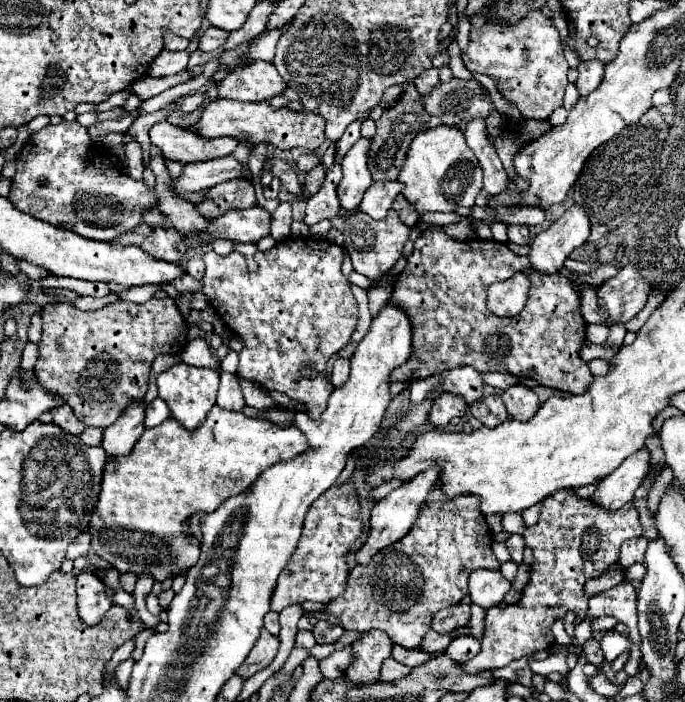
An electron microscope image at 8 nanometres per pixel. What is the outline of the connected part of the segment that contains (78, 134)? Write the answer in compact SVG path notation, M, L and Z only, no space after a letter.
M78 121L46 125L40 133L30 135L16 159L16 175L8 199L14 207L42 221L94 241L112 241L118 235L132 231L146 211L158 207L156 189L148 189L142 179L130 177L114 165L108 155L100 153L88 135L88 129Z

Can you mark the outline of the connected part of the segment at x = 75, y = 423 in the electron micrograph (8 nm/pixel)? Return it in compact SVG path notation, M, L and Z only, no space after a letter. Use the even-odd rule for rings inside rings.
M58 405L58 407L54 407L54 411L50 409L50 413L52 413L52 423L62 427L64 431L68 431L72 435L80 435L84 431L84 427L86 427L80 419L74 417L74 413L72 413L72 409L68 405Z

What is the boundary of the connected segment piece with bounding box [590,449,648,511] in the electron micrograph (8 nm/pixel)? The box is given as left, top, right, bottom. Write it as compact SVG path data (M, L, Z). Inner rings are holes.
M640 451L638 455L632 455L622 463L614 473L610 473L606 479L602 479L590 495L590 501L606 511L618 511L624 503L632 501L634 491L640 487L642 475L646 475L648 465L648 451Z

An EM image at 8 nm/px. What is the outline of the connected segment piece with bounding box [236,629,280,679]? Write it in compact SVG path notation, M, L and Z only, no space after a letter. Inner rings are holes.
M262 629L254 649L250 651L250 655L246 657L246 661L242 663L242 667L236 673L242 675L244 679L252 677L256 671L260 671L272 663L278 647L280 647L280 639L276 635L270 635L266 629Z

